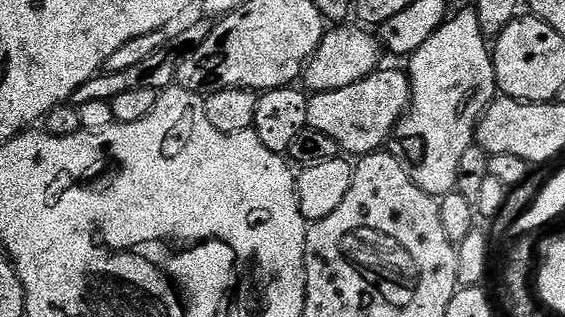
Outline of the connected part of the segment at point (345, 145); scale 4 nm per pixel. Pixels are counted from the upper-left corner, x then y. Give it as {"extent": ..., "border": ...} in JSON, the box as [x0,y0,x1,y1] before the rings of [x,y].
{"extent":[308,69,411,157],"border":[[[376,69],[361,81],[341,89],[314,92],[309,98],[308,127],[325,133],[325,137],[333,137],[340,152],[348,156],[362,157],[380,150],[390,140],[395,126],[407,114],[407,108],[411,105],[408,72],[383,70]]]}

